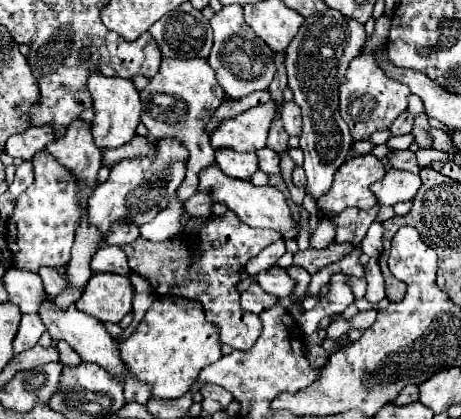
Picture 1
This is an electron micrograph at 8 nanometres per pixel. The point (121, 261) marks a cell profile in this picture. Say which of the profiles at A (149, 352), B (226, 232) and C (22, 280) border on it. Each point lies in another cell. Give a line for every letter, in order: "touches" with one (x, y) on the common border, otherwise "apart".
A: apart
B: touches (127, 259)
C: apart

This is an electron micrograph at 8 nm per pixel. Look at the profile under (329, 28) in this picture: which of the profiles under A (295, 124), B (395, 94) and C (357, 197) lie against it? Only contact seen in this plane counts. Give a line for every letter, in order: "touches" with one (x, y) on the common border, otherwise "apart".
A: touches (300, 116)
B: touches (338, 93)
C: touches (332, 177)

